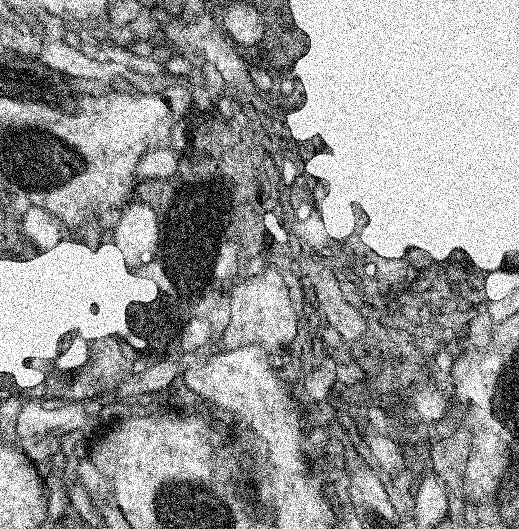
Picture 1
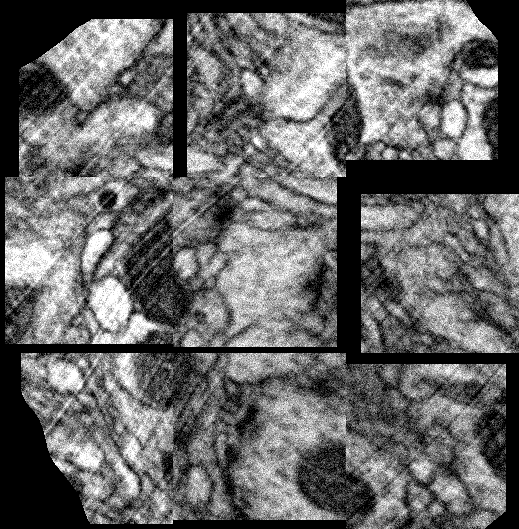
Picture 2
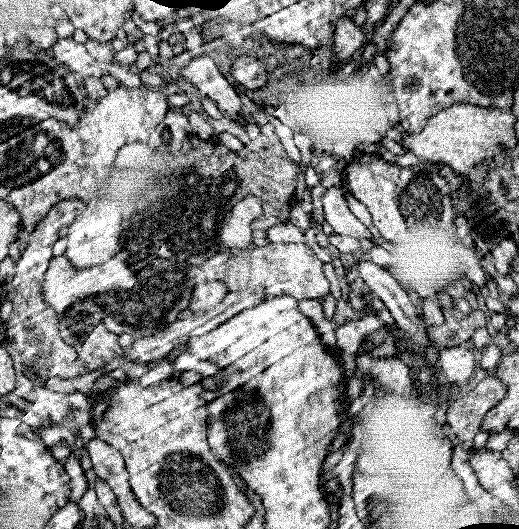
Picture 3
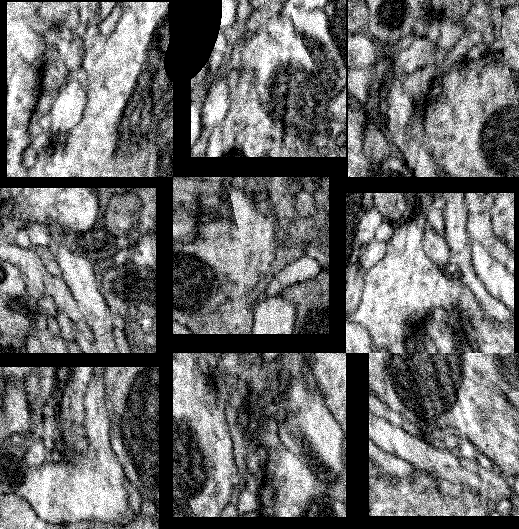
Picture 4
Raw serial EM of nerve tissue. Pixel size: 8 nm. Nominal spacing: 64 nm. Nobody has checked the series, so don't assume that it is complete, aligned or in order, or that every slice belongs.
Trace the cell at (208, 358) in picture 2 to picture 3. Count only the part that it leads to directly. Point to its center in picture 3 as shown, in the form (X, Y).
(207, 294)

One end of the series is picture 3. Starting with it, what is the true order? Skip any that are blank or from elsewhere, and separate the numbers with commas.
3, 1, 2, 4

